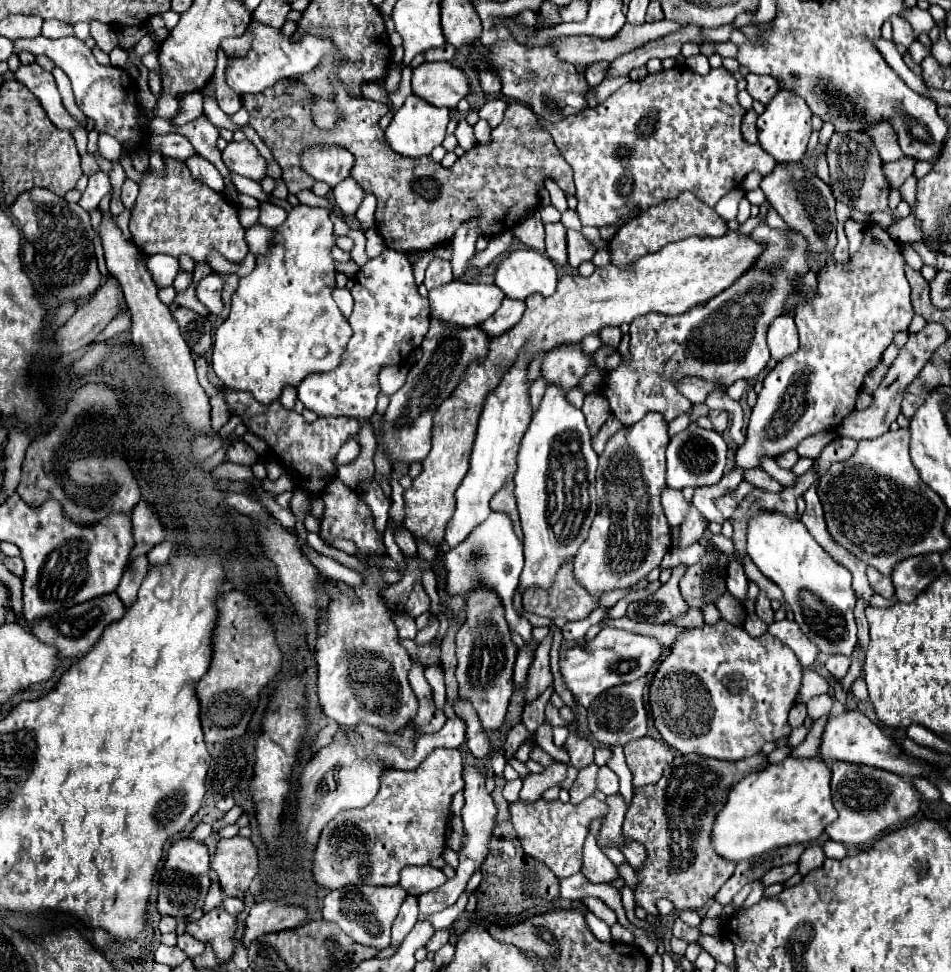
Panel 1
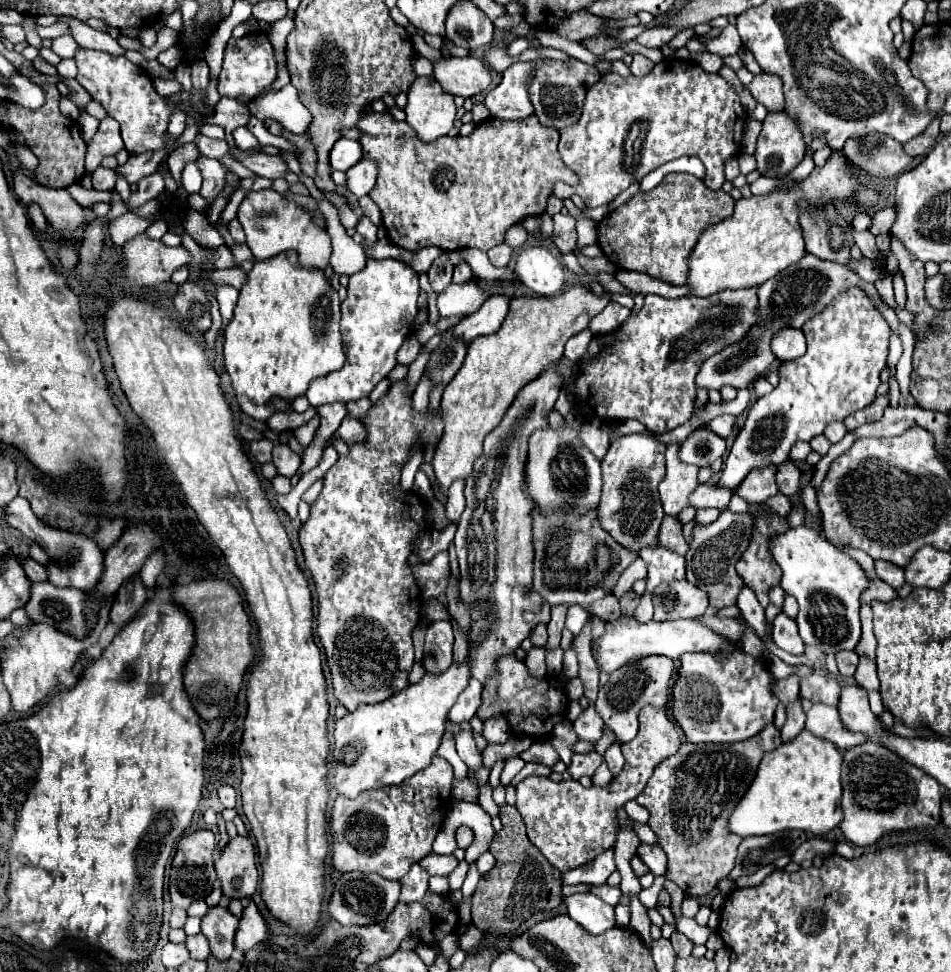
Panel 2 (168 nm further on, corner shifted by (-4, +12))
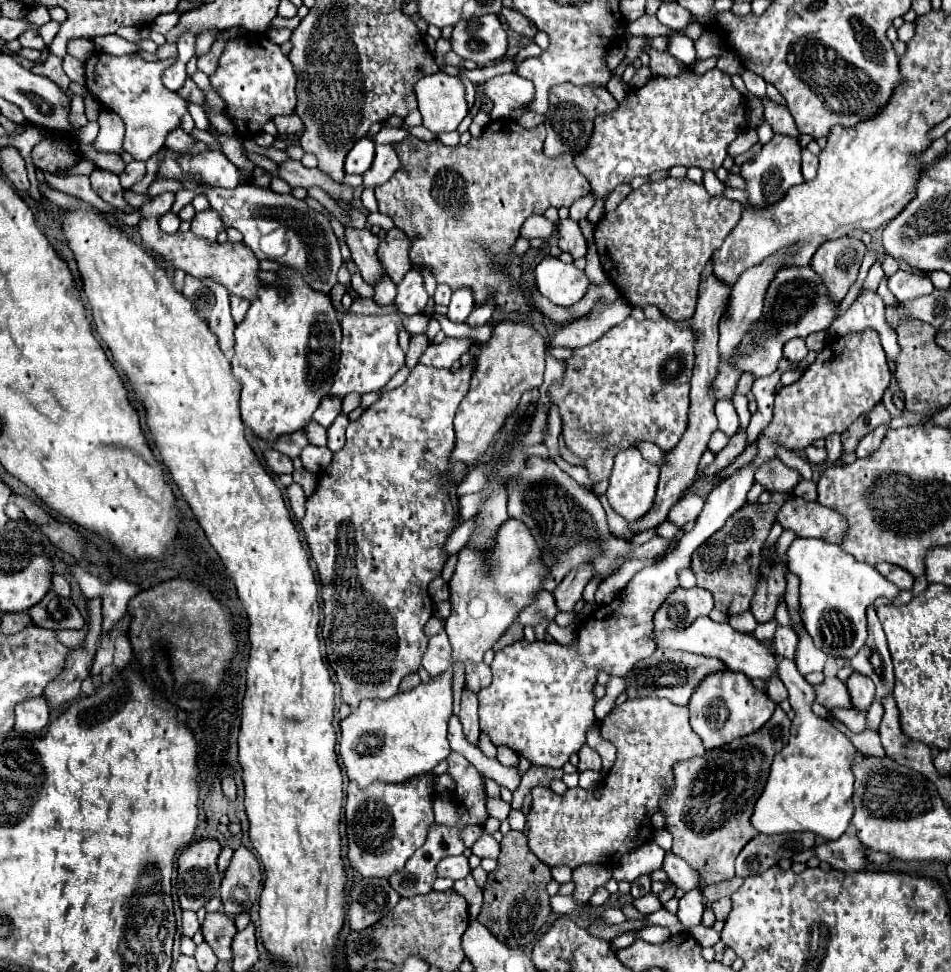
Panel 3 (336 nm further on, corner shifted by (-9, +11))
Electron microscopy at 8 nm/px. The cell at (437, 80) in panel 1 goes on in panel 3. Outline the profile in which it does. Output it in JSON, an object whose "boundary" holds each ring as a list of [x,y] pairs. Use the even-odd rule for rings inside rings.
{"boundary":[[[515,71],[505,75],[495,75],[481,83],[483,95],[493,101],[491,120],[496,121],[509,117],[515,107],[527,105],[533,99],[535,87],[531,81],[519,77]]]}

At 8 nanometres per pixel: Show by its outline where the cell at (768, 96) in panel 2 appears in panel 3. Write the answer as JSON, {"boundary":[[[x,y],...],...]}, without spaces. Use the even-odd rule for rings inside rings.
{"boundary":[[[763,97],[761,101],[763,101],[763,107],[765,107],[765,119],[773,127],[775,133],[785,133],[785,135],[791,135],[791,137],[799,137],[795,121],[793,121],[793,117],[791,117],[791,113],[787,111],[785,105],[779,105],[779,103],[771,101],[769,97]]]}

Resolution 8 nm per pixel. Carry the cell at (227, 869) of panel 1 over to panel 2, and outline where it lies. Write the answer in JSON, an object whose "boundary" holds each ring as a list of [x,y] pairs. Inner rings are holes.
{"boundary":[[[236,836],[222,850],[220,858],[214,860],[222,894],[230,900],[250,898],[258,886],[256,854],[250,838]]]}

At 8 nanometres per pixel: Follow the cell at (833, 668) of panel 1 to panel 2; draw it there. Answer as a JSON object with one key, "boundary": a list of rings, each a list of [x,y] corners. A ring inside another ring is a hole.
{"boundary":[[[838,652],[836,660],[838,660],[838,670],[842,676],[852,676],[856,672],[856,666],[858,666],[856,652]]]}

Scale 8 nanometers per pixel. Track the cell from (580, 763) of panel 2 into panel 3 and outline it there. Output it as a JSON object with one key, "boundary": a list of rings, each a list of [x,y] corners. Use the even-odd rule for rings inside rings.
{"boundary":[[[583,745],[579,749],[579,765],[577,765],[577,771],[601,771],[601,757],[595,749],[591,749],[589,745]]]}

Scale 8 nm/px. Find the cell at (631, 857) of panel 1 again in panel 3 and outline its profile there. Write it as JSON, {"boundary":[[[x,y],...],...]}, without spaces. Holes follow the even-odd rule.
{"boundary":[[[671,851],[665,853],[663,871],[667,873],[669,881],[673,881],[683,891],[691,891],[699,887],[699,875],[695,875],[695,871],[691,871],[691,867]]]}

